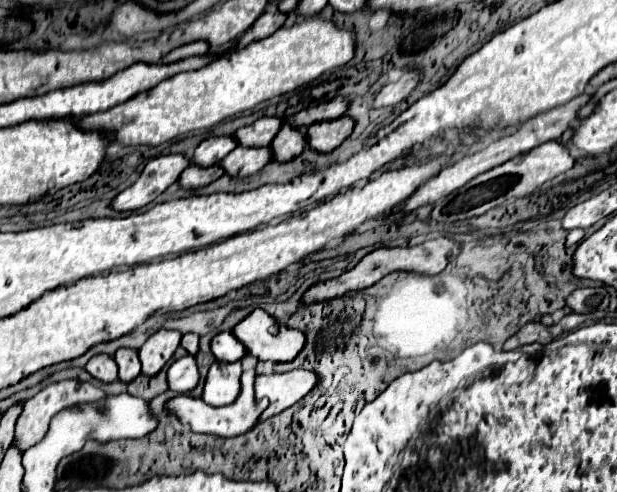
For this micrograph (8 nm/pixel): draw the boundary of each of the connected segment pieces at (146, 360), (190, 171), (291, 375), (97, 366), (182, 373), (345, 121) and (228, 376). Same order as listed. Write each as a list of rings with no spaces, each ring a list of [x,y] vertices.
[[[159,330],[147,338],[147,342],[139,348],[139,360],[145,376],[157,376],[161,368],[169,362],[181,342],[181,334],[173,330]]]
[[[191,164],[191,166],[181,174],[179,184],[181,184],[183,188],[199,188],[199,186],[203,186],[203,184],[209,184],[209,182],[221,178],[223,174],[225,174],[225,170],[223,170],[219,164],[209,166],[209,168],[201,168],[201,166],[197,166],[197,164]]]
[[[291,370],[285,374],[269,374],[255,378],[255,396],[257,400],[267,398],[269,408],[261,414],[261,420],[267,420],[285,408],[293,406],[305,398],[319,382],[317,372],[313,370]]]
[[[105,354],[93,356],[93,358],[87,362],[85,370],[87,370],[93,378],[97,378],[97,380],[101,380],[101,382],[105,382],[105,384],[117,380],[117,364],[115,364],[113,358],[109,358],[109,356],[105,356]]]
[[[183,356],[175,360],[167,372],[167,380],[169,380],[169,388],[177,394],[185,394],[193,390],[199,382],[199,370],[197,370],[195,358]]]
[[[347,114],[335,120],[315,122],[313,126],[307,128],[309,146],[317,148],[319,152],[331,152],[333,148],[341,146],[341,142],[353,132],[353,128],[355,128],[355,122]]]
[[[215,362],[205,380],[203,400],[209,406],[233,404],[241,390],[239,378],[241,378],[241,362],[233,362],[233,364]]]

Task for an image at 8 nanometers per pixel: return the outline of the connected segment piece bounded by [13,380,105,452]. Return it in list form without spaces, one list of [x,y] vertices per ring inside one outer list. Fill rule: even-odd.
[[[63,380],[63,382],[55,382],[51,386],[47,386],[45,390],[41,390],[39,394],[35,394],[33,398],[29,398],[25,404],[23,404],[23,412],[19,414],[17,422],[15,422],[15,440],[13,440],[13,446],[21,452],[25,452],[27,448],[35,446],[37,442],[43,440],[43,436],[47,434],[47,428],[49,428],[49,422],[51,418],[65,410],[65,408],[73,408],[73,406],[81,406],[81,404],[93,404],[93,402],[99,402],[103,400],[105,394],[101,388],[95,388],[91,384],[79,384],[77,380]]]

